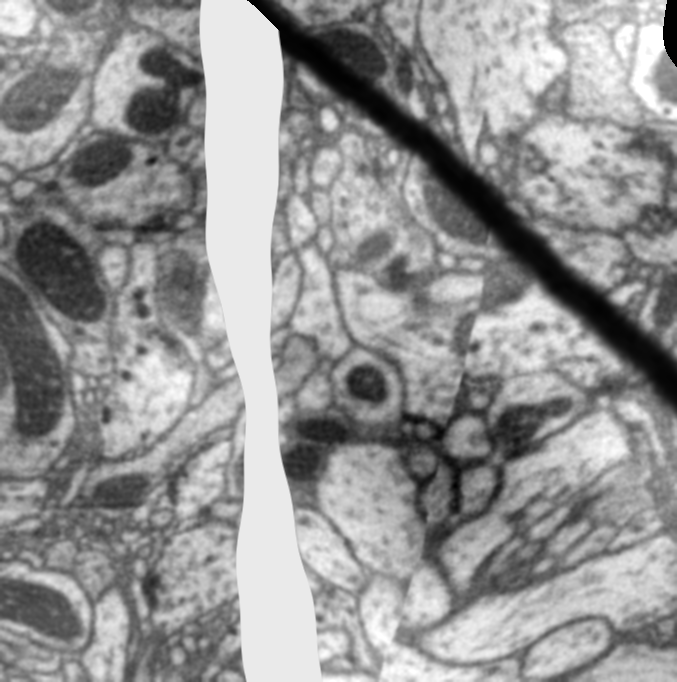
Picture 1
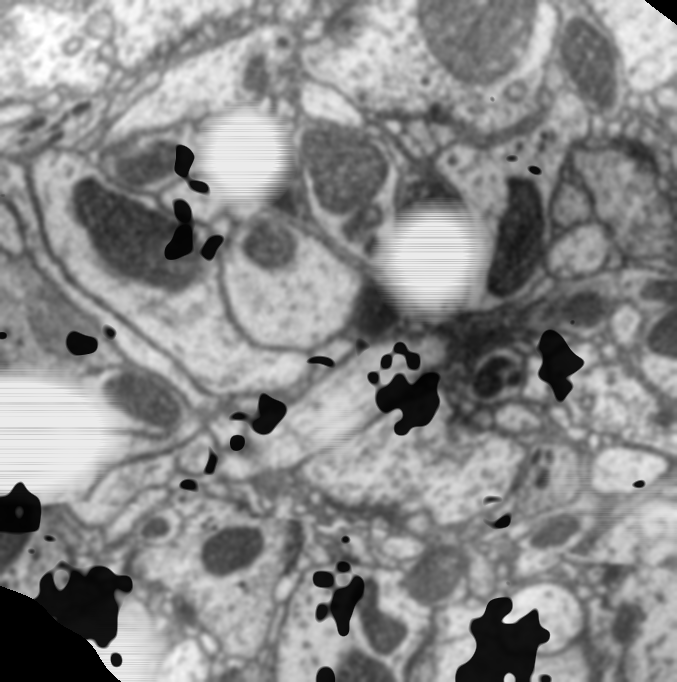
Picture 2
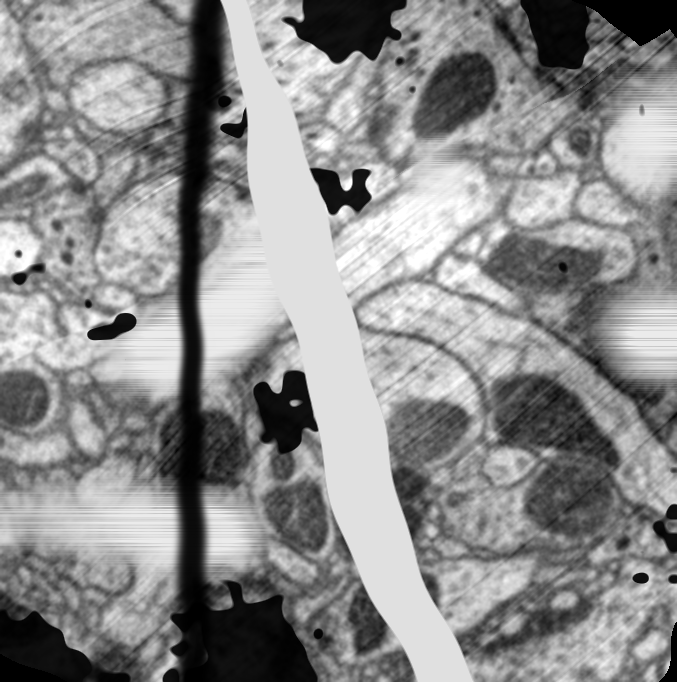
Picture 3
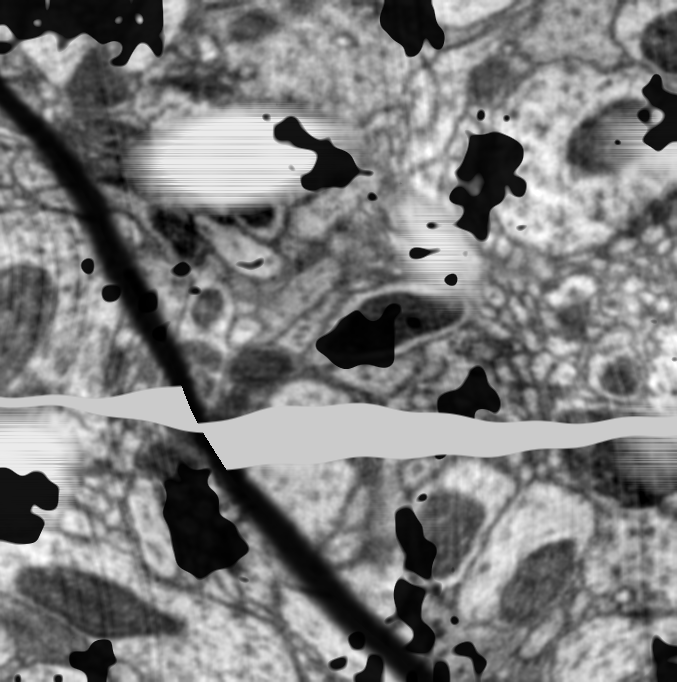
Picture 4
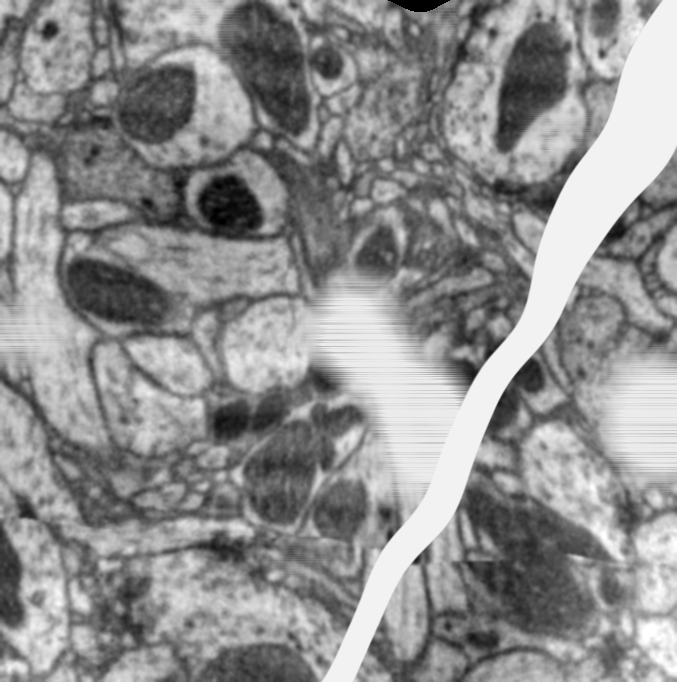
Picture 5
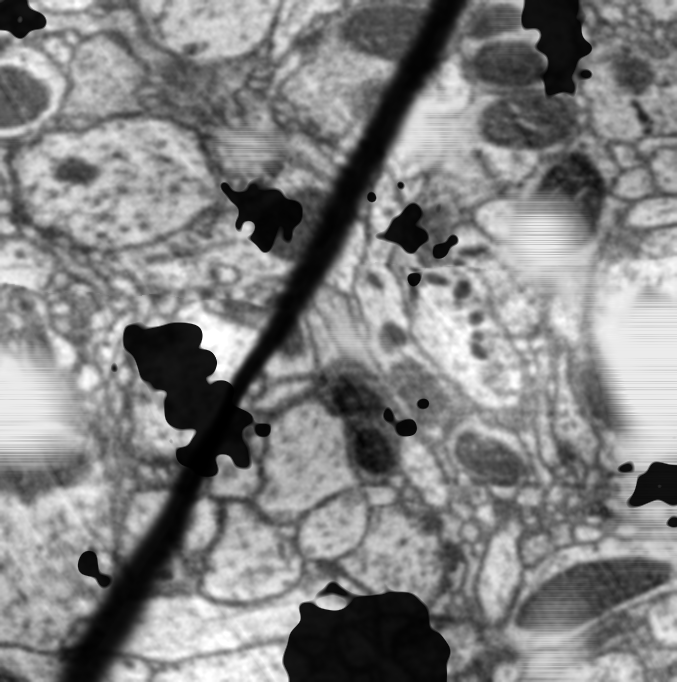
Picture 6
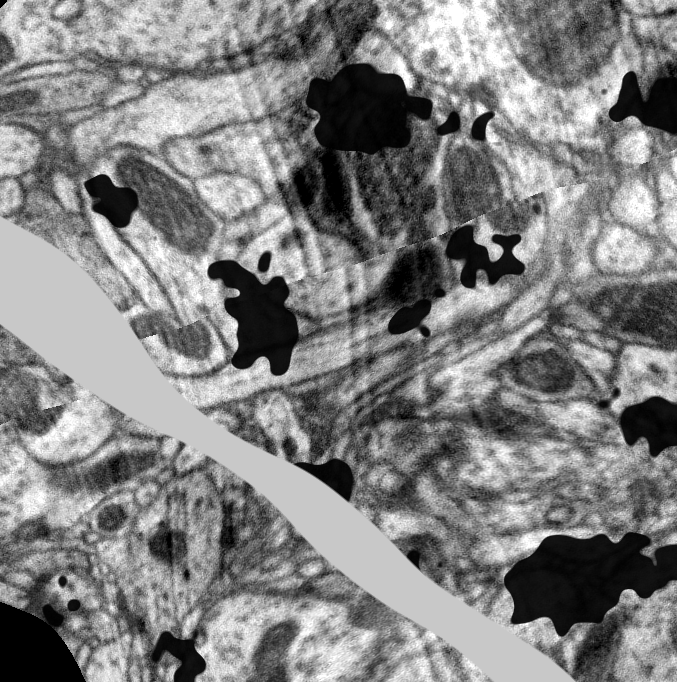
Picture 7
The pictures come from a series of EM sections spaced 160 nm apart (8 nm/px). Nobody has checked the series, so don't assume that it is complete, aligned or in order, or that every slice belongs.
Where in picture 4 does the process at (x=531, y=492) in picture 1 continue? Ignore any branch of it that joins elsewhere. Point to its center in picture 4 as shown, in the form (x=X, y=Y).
(x=533, y=554)

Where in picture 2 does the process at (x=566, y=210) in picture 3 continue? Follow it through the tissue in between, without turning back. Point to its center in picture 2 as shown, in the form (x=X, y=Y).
(x=121, y=483)

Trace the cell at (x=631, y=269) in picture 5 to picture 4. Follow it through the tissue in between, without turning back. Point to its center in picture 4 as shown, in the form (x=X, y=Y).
(x=423, y=84)

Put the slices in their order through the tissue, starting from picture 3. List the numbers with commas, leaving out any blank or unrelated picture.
3, 2, 7, 5, 4, 6, 1

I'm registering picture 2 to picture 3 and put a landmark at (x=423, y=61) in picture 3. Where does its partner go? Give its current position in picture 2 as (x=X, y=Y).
(x=262, y=586)

